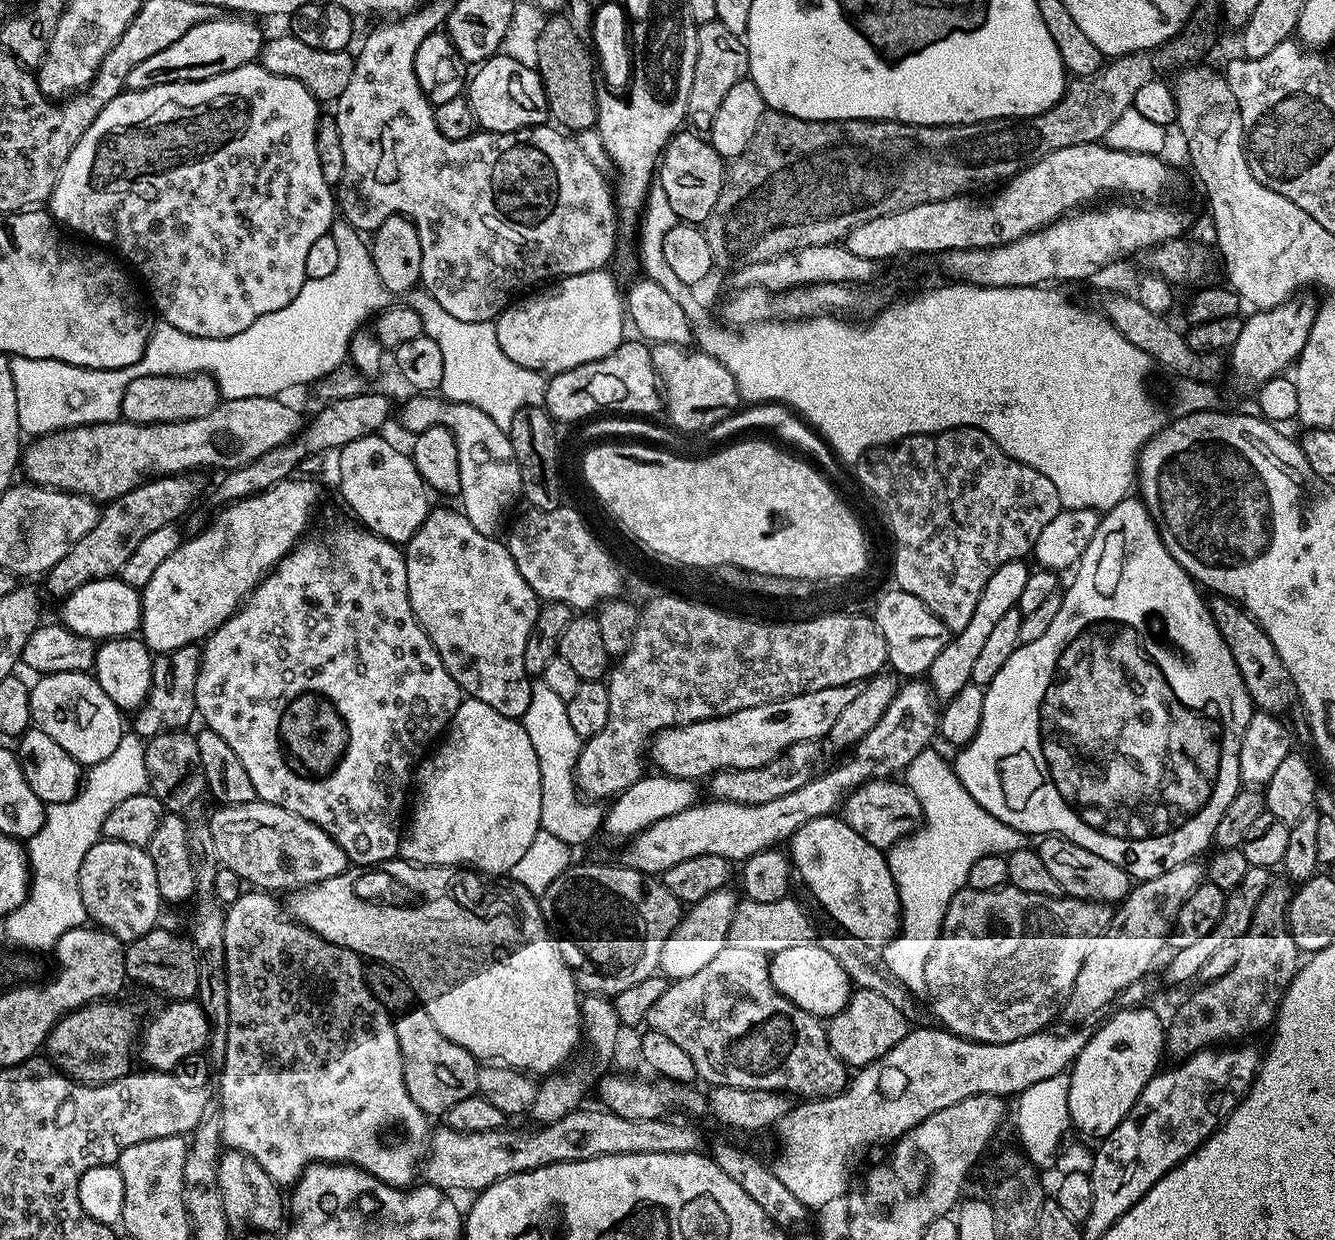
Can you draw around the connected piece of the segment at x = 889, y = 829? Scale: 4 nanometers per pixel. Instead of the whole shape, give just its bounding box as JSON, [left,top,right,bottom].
[842,778,921,850]

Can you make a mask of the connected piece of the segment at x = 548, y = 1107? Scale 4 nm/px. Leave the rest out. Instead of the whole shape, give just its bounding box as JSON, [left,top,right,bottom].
[530,992,622,1125]

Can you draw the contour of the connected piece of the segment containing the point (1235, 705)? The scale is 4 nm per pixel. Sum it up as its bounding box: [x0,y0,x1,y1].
[954,500,1254,881]

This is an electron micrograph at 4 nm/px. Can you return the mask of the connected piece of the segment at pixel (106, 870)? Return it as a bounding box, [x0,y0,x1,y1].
[78,839,162,942]

